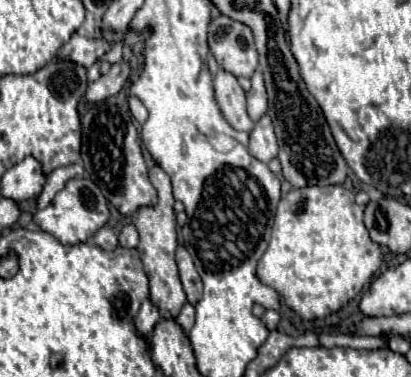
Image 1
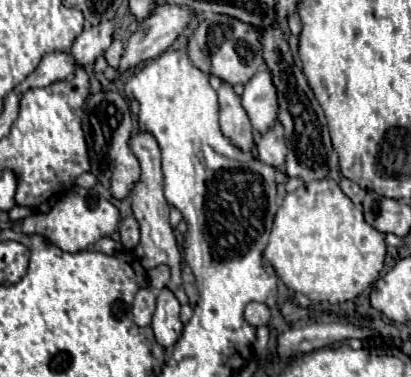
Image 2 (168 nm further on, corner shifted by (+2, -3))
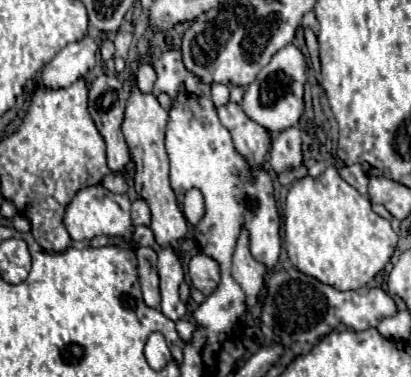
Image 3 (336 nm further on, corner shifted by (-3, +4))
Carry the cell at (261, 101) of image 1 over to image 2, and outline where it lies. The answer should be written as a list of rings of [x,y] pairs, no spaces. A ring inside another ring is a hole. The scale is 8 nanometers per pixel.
[[[269,70],[257,72],[245,84],[241,104],[257,132],[265,134],[267,130],[273,128],[273,124],[277,122],[279,104],[277,104],[277,88],[273,84]]]

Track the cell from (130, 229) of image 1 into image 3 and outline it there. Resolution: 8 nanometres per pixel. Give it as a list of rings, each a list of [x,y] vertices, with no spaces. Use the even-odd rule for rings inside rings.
[[[144,199],[132,201],[132,225],[150,225],[150,209]]]

